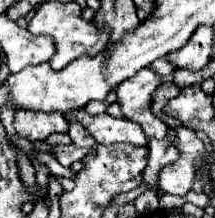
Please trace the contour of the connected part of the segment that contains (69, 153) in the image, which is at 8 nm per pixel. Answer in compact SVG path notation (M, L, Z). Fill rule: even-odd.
M56 145L52 147L52 155L58 159L62 167L70 167L74 161L80 161L88 155L88 147L76 147L76 145Z

